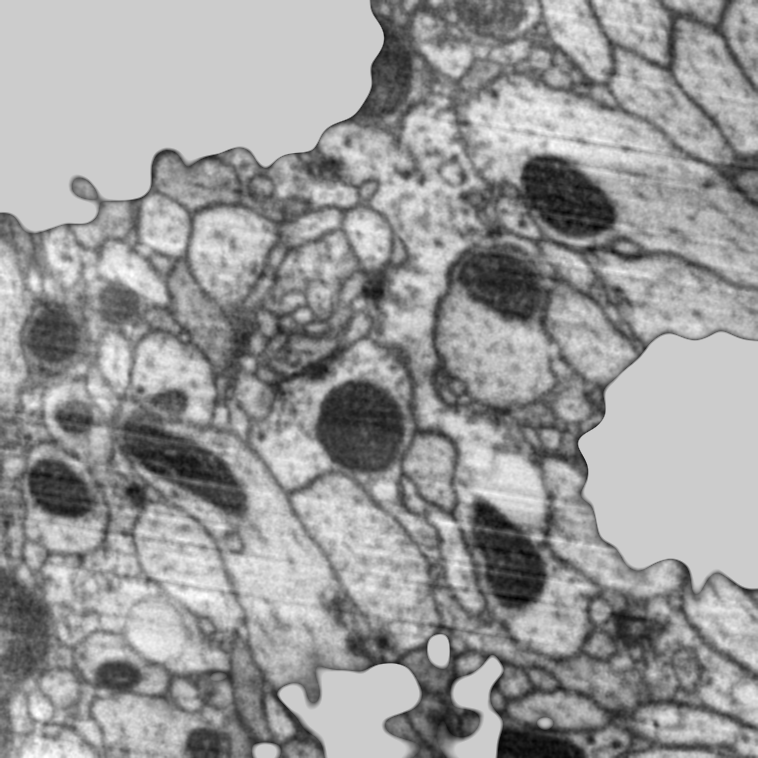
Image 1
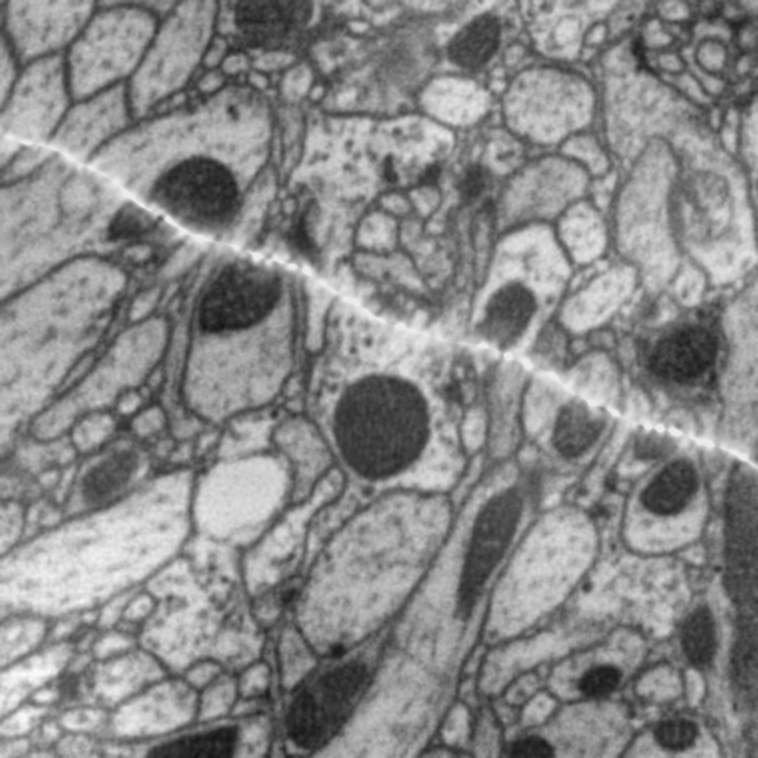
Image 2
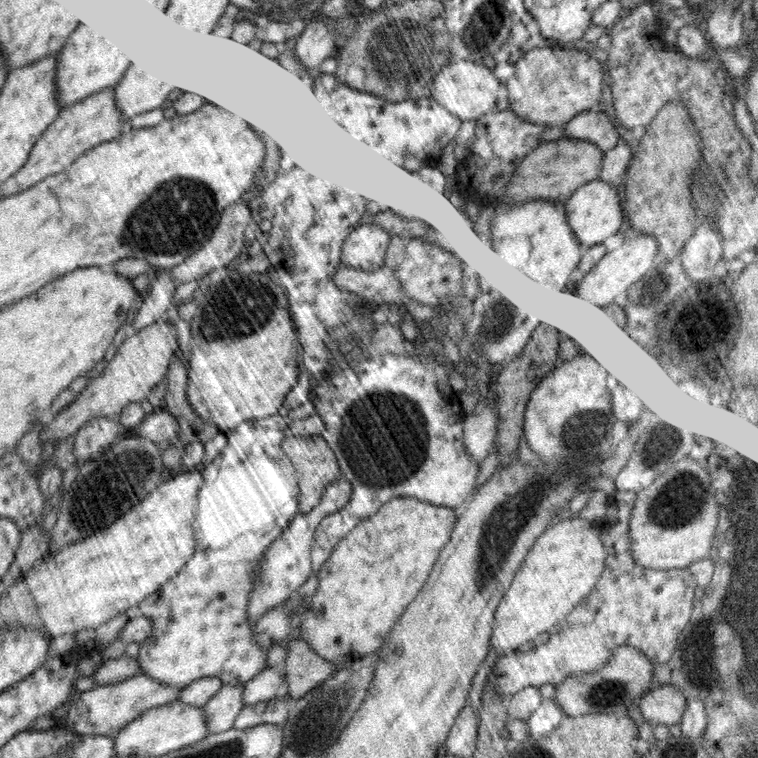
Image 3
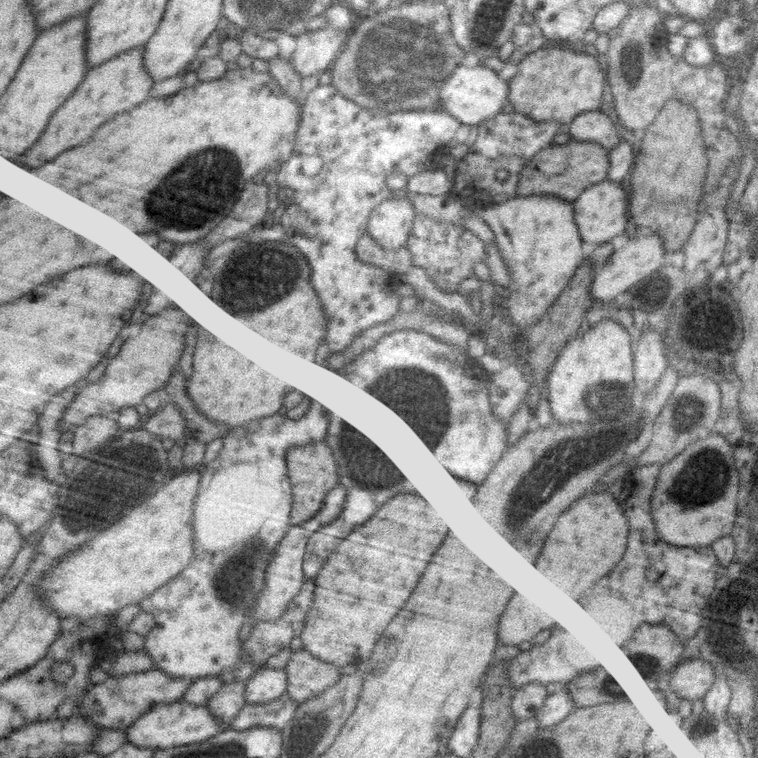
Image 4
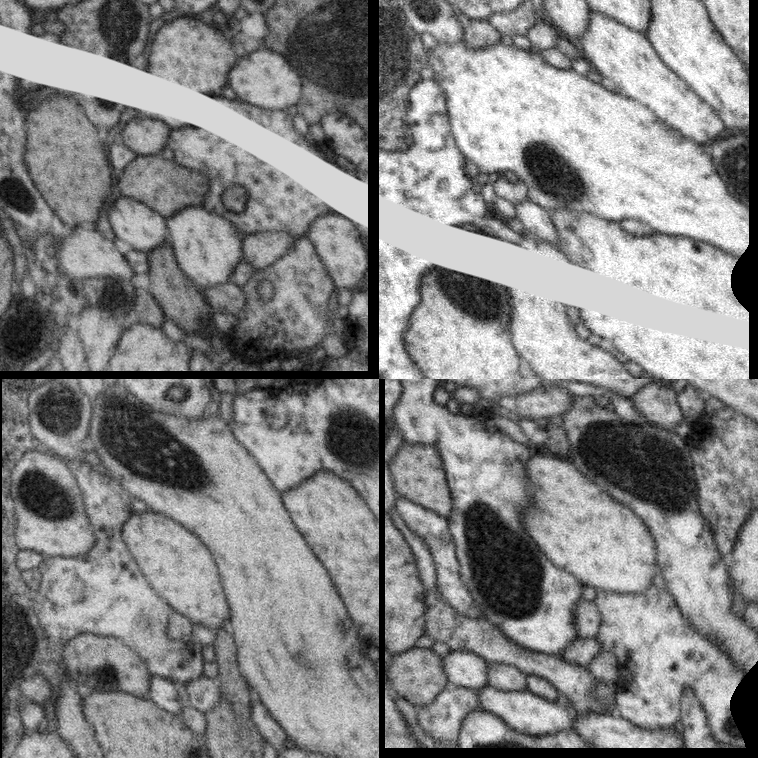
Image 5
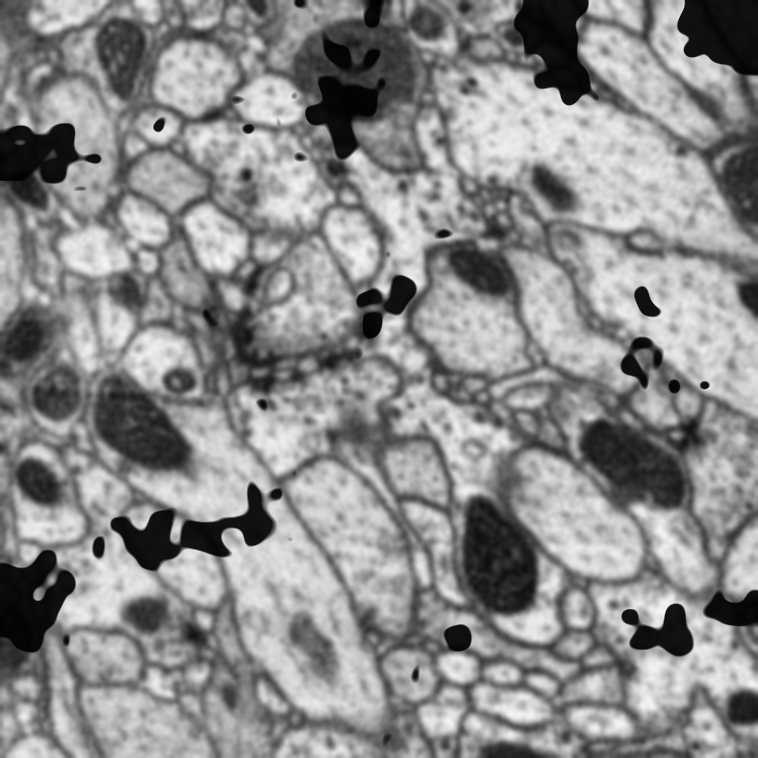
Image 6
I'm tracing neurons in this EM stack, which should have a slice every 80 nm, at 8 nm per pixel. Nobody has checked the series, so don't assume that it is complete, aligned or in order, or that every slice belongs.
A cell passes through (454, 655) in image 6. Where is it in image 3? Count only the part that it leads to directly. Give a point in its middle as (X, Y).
(262, 688)

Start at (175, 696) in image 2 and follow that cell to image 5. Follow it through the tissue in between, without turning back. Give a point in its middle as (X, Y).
(525, 712)

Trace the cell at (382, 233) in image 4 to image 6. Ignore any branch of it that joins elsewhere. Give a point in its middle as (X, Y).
(354, 242)

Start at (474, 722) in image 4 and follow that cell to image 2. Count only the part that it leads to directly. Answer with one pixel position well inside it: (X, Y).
(455, 730)

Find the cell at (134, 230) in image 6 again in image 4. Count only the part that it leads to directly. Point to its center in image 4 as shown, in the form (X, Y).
(599, 212)

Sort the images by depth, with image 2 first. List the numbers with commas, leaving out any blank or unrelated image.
2, 3, 4, 1, 5, 6

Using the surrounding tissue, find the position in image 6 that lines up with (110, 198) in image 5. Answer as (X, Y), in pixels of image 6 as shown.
(125, 195)

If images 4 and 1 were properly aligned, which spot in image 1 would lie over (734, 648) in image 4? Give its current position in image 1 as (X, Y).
(29, 655)

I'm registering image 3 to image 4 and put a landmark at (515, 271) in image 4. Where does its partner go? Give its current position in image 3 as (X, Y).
(495, 297)

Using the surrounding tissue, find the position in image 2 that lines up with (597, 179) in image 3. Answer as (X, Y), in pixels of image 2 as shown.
(592, 199)

